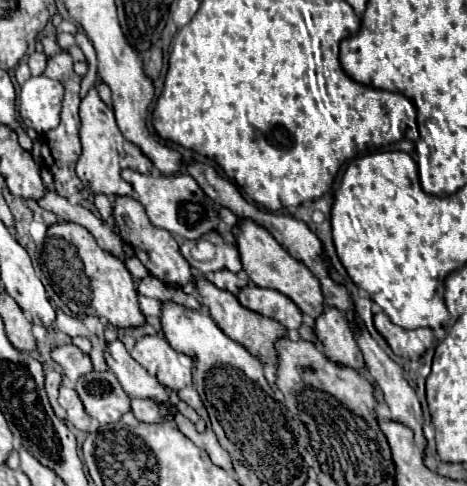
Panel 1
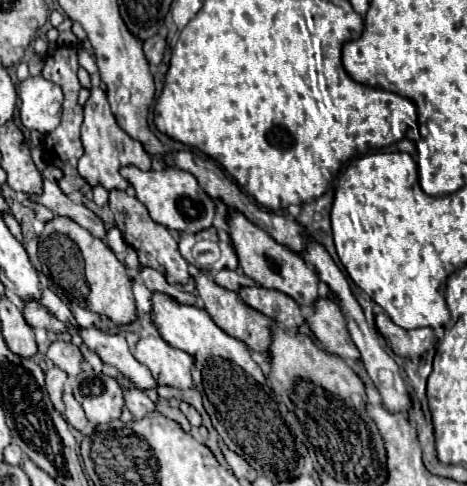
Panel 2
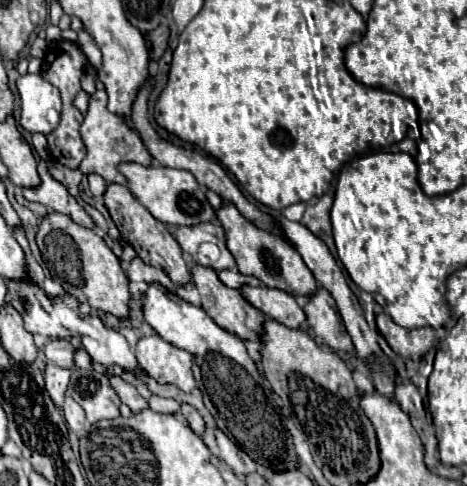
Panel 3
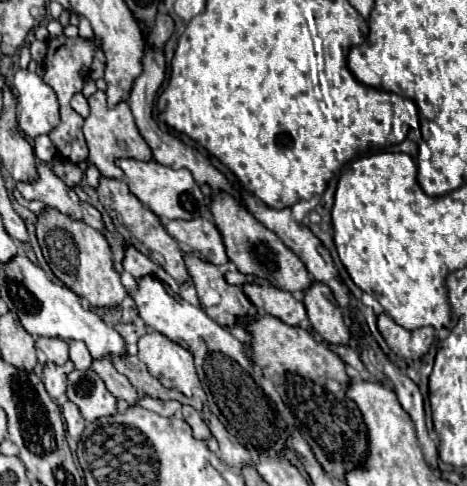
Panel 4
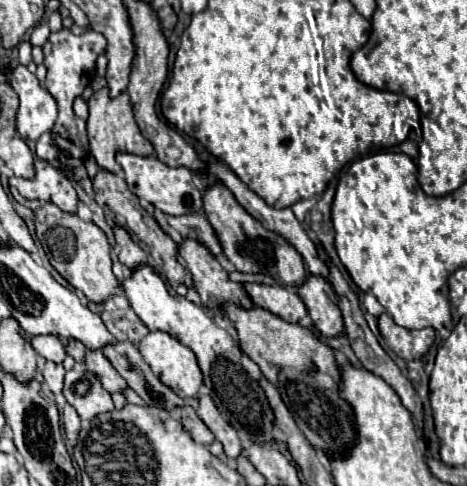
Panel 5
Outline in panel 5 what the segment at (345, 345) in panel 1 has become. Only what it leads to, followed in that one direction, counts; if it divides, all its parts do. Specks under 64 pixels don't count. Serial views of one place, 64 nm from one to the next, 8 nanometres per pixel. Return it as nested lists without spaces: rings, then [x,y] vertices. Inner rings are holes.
[[[308,274],[308,280],[298,288],[298,296],[306,304],[308,314],[322,336],[332,338],[344,334],[342,312],[338,308],[336,294],[326,278]]]

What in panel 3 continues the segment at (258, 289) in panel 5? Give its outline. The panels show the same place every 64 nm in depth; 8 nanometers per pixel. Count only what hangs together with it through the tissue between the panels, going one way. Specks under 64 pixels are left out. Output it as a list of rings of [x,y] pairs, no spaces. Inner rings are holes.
[[[244,286],[240,288],[240,292],[254,308],[288,328],[298,328],[306,320],[303,308],[298,306],[296,298],[288,292],[274,290],[268,286]]]

